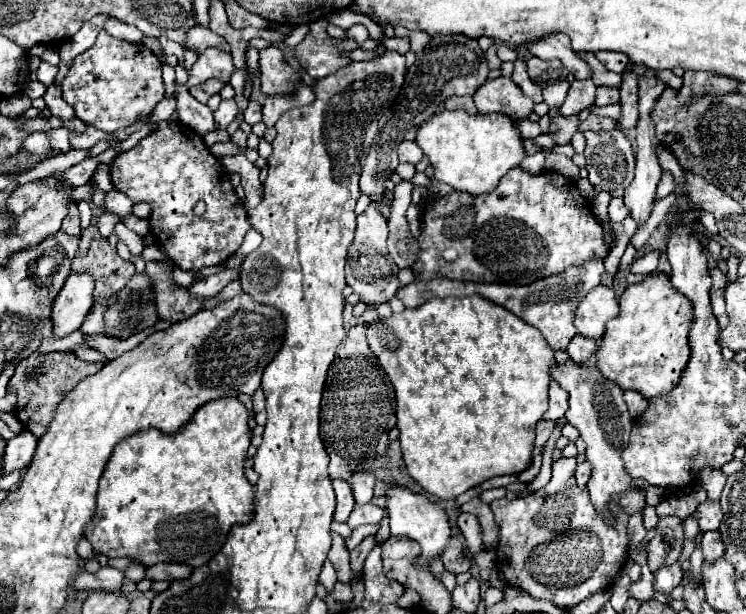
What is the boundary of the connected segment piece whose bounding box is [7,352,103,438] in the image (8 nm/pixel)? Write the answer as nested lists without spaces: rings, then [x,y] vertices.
[[[33,352],[25,360],[19,362],[15,368],[13,378],[9,380],[7,392],[17,394],[17,404],[13,408],[13,414],[23,424],[25,430],[29,430],[33,436],[41,438],[47,432],[47,424],[53,418],[55,406],[63,400],[65,392],[73,390],[75,384],[103,368],[103,362],[83,362],[73,352]]]

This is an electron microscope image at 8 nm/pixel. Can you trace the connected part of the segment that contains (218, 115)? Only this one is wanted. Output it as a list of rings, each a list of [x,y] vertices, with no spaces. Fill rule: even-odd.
[[[223,100],[221,102],[221,106],[215,110],[215,124],[217,124],[217,128],[227,128],[233,120],[235,120],[235,116],[237,116],[237,104],[235,104],[235,100]]]

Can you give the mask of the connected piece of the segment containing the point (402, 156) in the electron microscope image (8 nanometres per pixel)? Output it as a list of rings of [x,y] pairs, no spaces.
[[[403,140],[397,148],[397,154],[399,154],[399,162],[409,162],[409,164],[417,164],[423,156],[421,148],[411,140]]]

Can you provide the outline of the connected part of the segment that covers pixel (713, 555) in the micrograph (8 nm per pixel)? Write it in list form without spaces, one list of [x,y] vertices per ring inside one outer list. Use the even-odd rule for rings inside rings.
[[[717,530],[713,532],[703,532],[703,542],[701,542],[701,550],[703,550],[703,560],[705,562],[717,562],[723,556],[723,542]]]

